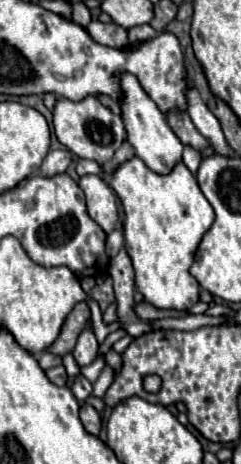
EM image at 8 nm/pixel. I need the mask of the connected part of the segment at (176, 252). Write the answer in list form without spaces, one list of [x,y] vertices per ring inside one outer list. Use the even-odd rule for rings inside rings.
[[[131,158],[121,164],[109,178],[111,188],[121,198],[125,208],[125,248],[131,252],[133,268],[135,268],[135,286],[143,294],[145,302],[153,304],[159,310],[187,310],[199,302],[199,282],[189,274],[193,264],[195,250],[203,238],[203,234],[213,224],[213,208],[199,190],[195,176],[181,162],[173,168],[169,176],[161,176],[151,172],[141,158]]]

